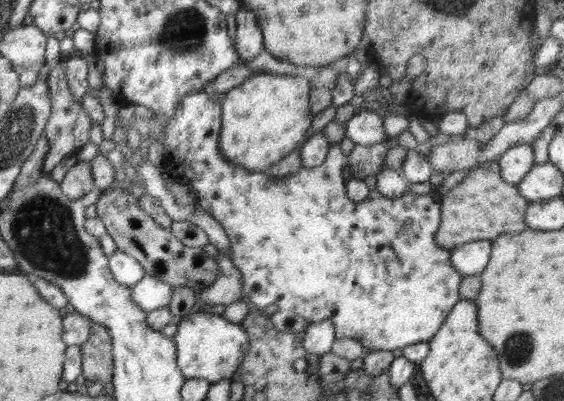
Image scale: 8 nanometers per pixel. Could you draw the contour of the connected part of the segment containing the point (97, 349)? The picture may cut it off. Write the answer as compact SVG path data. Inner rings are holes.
M91 320L89 338L80 346L82 352L82 375L91 382L112 381L112 336L108 328Z

